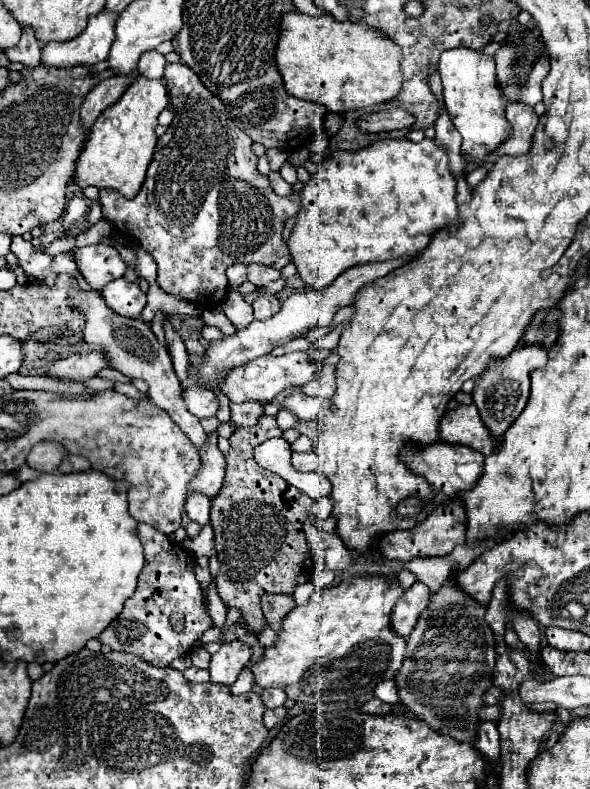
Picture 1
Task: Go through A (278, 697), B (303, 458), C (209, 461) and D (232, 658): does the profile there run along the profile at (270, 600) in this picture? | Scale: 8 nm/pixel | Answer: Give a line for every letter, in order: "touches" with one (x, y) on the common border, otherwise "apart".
A: apart
B: apart
C: apart
D: apart

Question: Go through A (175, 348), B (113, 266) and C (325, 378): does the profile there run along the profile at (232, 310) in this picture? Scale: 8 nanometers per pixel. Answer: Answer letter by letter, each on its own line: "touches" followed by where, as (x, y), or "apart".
A: apart
B: apart
C: apart

